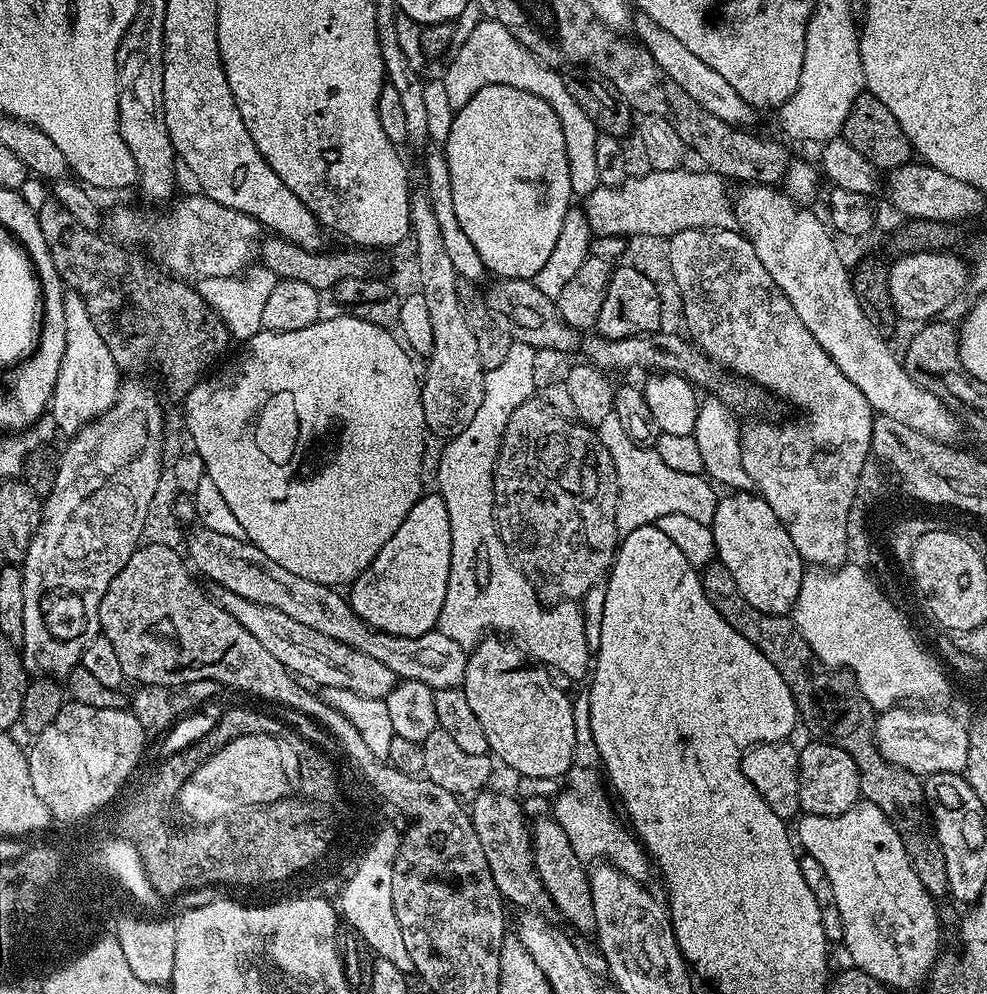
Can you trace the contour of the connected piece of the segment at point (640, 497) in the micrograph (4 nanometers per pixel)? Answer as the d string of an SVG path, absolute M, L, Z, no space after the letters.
M613 412L600 423L598 435L602 446L610 450L610 458L614 458L614 470L620 487L616 530L621 537L647 524L655 524L656 520L670 514L686 514L695 521L711 525L718 492L703 475L684 474L666 466L655 450L630 439Z

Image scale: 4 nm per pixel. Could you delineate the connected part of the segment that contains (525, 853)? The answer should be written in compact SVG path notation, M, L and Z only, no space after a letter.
M492 791L478 792L471 797L470 815L472 831L478 834L478 842L482 842L482 854L486 854L494 886L509 905L517 904L518 909L525 912L547 913L552 908L552 900L536 873L536 863L532 860L532 833L529 825L524 825L526 815L521 801L508 792Z

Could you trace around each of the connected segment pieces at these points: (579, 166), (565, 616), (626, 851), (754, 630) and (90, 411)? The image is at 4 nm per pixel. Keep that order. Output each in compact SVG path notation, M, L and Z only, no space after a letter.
M480 19L478 26L474 26L470 33L470 38L462 42L462 50L451 56L447 64L448 69L442 73L442 79L454 110L466 106L466 102L470 102L470 98L474 98L474 94L486 86L514 86L514 90L526 90L526 94L542 98L542 102L547 102L550 110L558 114L558 122L562 124L573 195L583 198L600 186L594 142L598 142L601 133L597 132L594 122L590 122L586 110L582 110L582 106L578 106L578 102L574 102L574 97L566 91L564 76L530 54L530 50L526 50L526 46L522 46L522 42L518 42L518 38L514 38L514 34L502 26L502 22Z
M444 484L438 490L440 497L446 502L446 510L450 510L450 542L452 549L450 550L450 582L446 586L446 602L442 606L442 614L440 615L440 623L438 631L446 634L446 638L454 638L454 642L458 642L458 646L462 646L465 650L471 650L489 634L508 634L504 632L513 632L516 636L521 636L523 647L526 649L529 657L535 658L539 663L548 668L557 668L570 674L570 678L574 682L580 682L580 679L587 677L590 672L590 665L594 660L594 652L590 647L588 649L588 624L584 621L584 612L579 608L576 602L560 602L557 608L543 608L540 600L536 597L536 592L532 589L532 584L519 572L517 561L510 555L508 548L502 542L500 537L500 529L496 527L496 499L494 497L488 500L488 484Z
M580 694L580 697L575 697L572 700L572 709L574 710L574 738L576 739L574 763L566 777L568 785L557 794L556 800L554 798L551 815L566 832L566 838L570 838L570 846L574 848L574 854L580 861L611 862L619 872L625 872L630 878L641 882L647 881L647 876L653 875L653 865L640 841L622 823L601 773L597 769L597 773L592 769L600 764L600 755L598 746L594 746L594 730L590 730L590 698L588 695Z
M711 562L702 568L700 577L706 598L710 598L710 606L734 626L756 649L766 654L768 661L782 674L782 682L790 686L790 694L796 703L798 720L808 727L809 737L824 740L827 744L838 746L854 758L854 766L860 771L860 795L869 804L877 804L891 820L894 830L902 838L902 846L912 859L914 874L918 874L918 882L926 886L926 890L934 898L947 897L948 879L946 878L946 854L942 854L942 846L936 840L930 819L930 813L924 803L924 786L921 777L894 766L878 750L876 745L877 709L866 702L864 695L858 690L856 679L847 670L833 670L814 654L814 650L802 638L798 626L791 615L775 616L762 610L754 610L746 598L734 586L734 578L730 578L730 570L719 562Z
M74 291L64 293L64 317L66 318L66 350L62 354L62 366L58 382L54 382L54 394L50 415L57 429L65 437L75 436L79 428L100 419L112 409L112 403L120 392L122 373L110 354L110 346L102 342L102 334L94 330L94 318L86 310L86 302Z

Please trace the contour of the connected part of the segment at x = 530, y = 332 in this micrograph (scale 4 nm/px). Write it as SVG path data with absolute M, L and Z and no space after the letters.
M497 279L496 284L489 286L483 293L484 300L504 320L512 326L513 341L526 343L537 350L543 348L553 348L556 352L568 352L576 344L578 333L575 328L571 328L556 308L553 297L542 294L538 286L532 280L505 280Z

